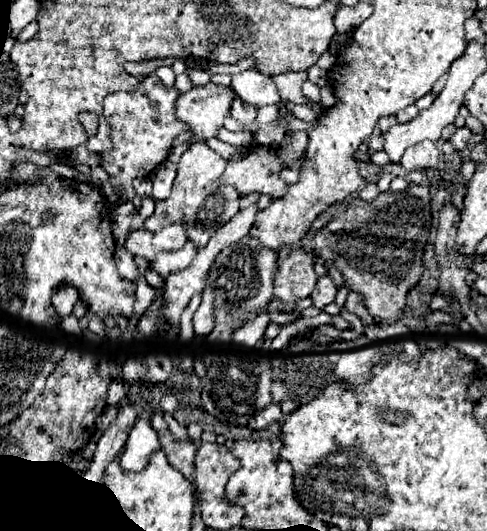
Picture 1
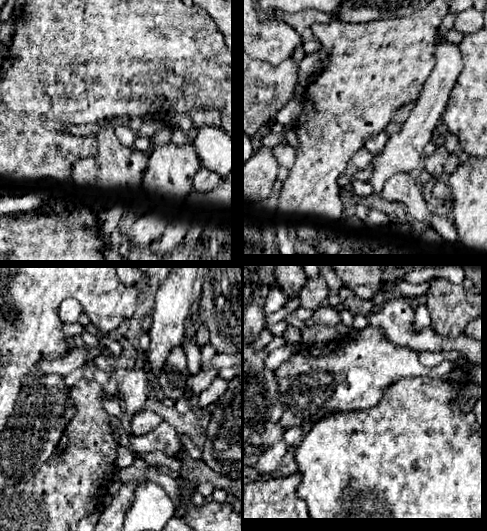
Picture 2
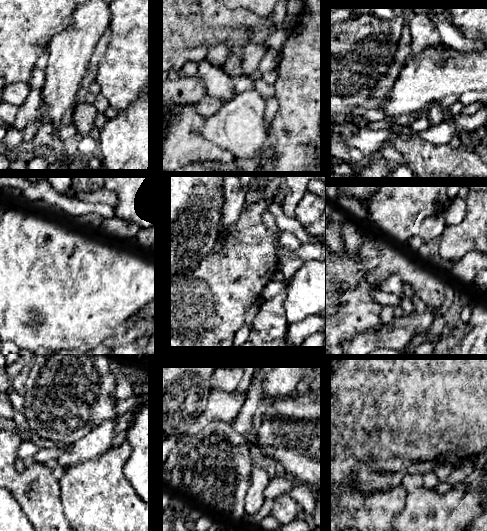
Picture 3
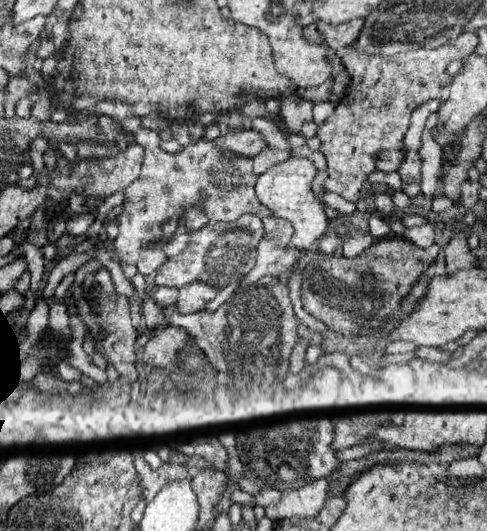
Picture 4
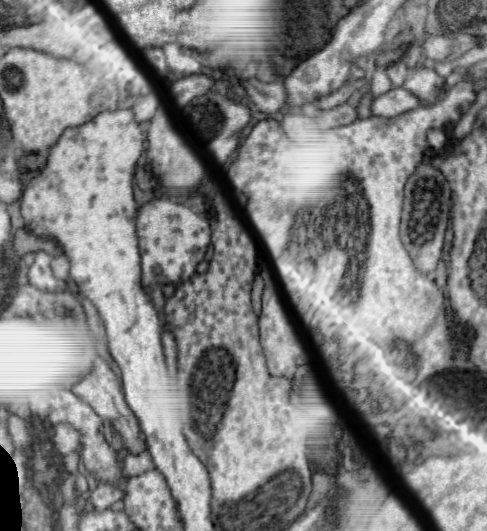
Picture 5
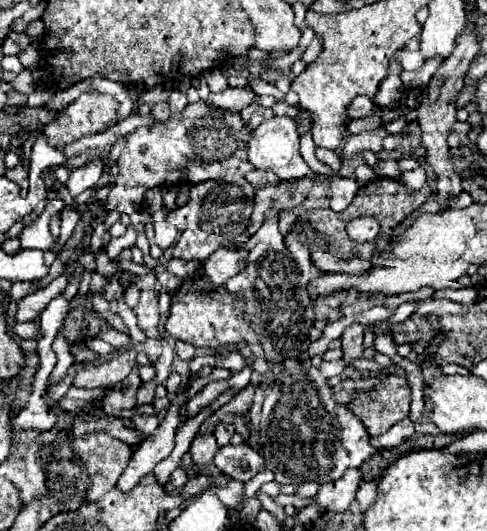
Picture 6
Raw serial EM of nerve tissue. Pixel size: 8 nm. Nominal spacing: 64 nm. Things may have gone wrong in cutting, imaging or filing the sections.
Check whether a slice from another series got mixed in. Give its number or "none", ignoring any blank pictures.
5

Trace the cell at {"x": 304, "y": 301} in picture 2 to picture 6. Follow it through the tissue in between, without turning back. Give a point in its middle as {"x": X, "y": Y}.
{"x": 352, "y": 343}

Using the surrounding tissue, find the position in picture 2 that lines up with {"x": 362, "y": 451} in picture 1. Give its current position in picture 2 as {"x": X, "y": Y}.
{"x": 370, "y": 473}

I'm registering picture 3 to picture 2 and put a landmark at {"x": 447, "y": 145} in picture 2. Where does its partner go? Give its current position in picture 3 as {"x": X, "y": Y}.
{"x": 94, "y": 103}

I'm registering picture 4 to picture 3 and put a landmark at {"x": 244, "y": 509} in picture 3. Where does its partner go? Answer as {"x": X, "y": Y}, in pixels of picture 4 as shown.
{"x": 289, "y": 370}

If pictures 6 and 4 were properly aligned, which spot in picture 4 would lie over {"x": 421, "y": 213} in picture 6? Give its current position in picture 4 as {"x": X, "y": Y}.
{"x": 428, "y": 271}

